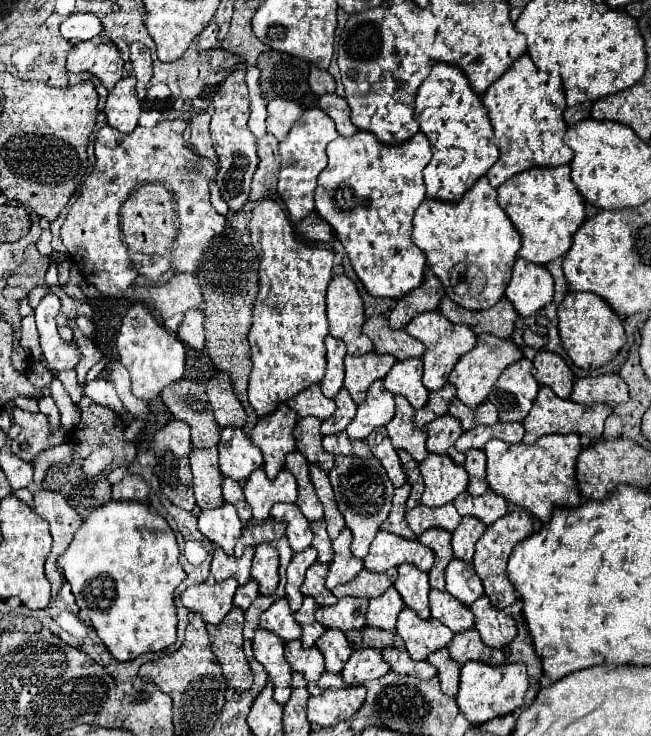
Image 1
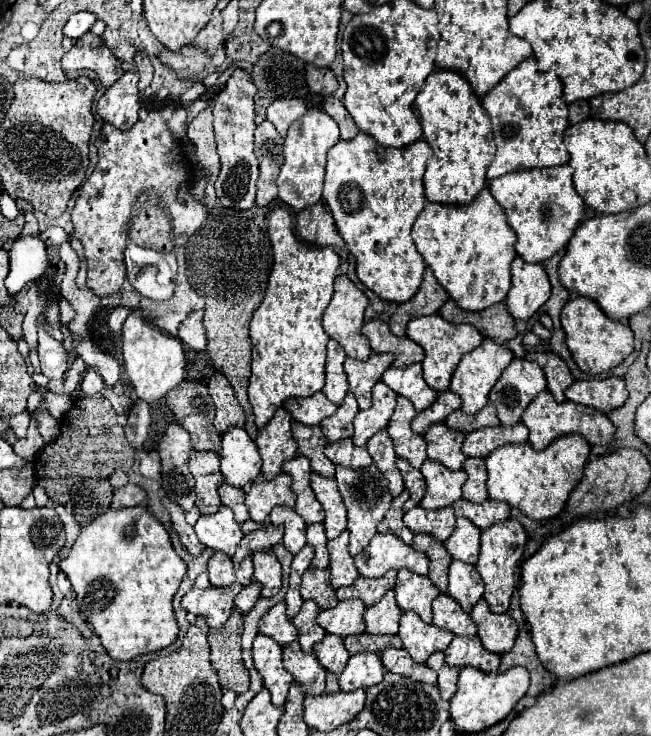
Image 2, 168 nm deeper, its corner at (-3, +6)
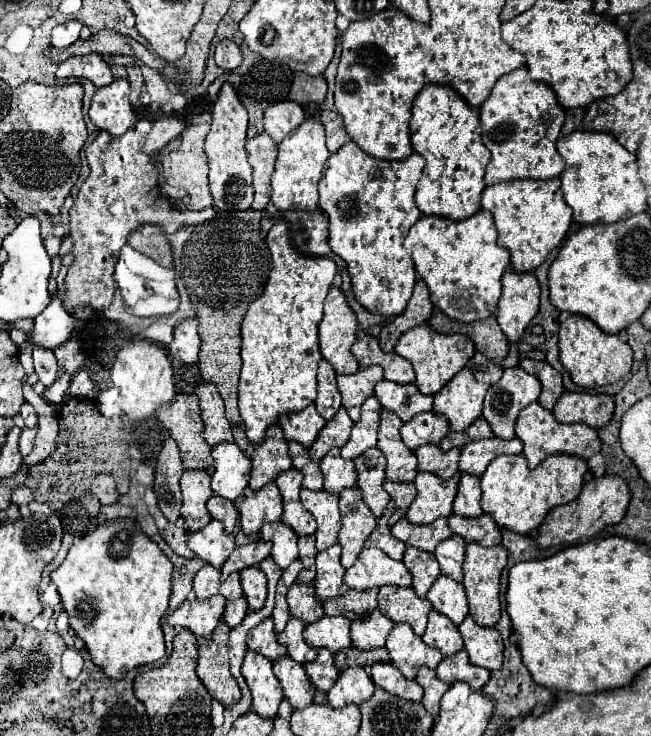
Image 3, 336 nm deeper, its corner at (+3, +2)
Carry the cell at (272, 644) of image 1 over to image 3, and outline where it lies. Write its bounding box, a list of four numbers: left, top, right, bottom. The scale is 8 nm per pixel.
[242,650,284,718]

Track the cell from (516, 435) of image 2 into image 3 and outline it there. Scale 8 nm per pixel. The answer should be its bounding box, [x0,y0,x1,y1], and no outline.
[460,438,522,476]

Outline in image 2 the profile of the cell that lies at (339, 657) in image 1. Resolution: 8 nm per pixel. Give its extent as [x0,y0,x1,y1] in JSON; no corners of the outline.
[314,634,350,674]

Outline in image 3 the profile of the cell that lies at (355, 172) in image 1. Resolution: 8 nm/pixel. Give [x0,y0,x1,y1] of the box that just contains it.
[318,140,424,316]

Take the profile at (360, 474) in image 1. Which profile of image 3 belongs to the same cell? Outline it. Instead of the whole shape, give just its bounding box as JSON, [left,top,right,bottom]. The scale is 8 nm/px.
[338,486,378,568]

